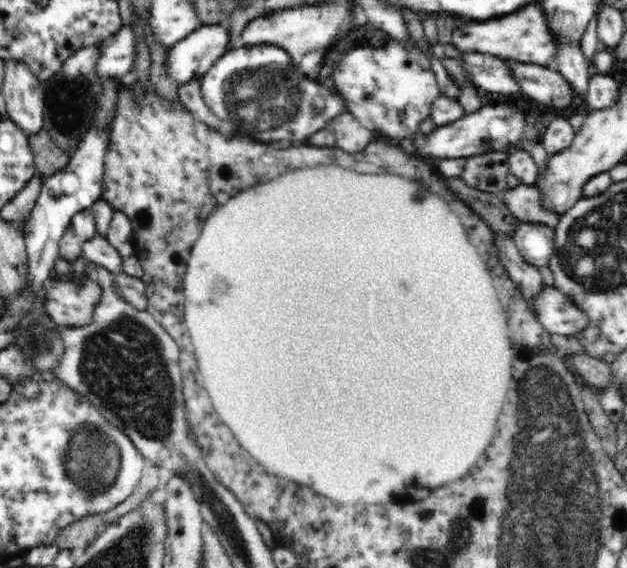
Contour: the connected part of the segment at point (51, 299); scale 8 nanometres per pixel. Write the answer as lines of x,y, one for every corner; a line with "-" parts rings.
53,273
43,294
47,314
58,326
82,327
92,323
102,288
88,276
74,283
69,277
57,277

